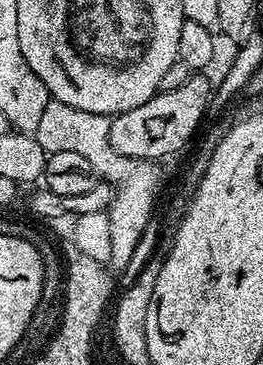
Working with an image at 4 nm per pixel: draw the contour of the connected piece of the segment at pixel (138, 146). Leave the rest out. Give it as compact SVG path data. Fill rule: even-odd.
M193 73L182 84L182 88L160 90L153 98L146 100L130 112L117 114L109 124L110 144L114 151L137 159L161 160L167 154L176 154L184 145L197 137L206 115L214 88L204 78L203 73Z

